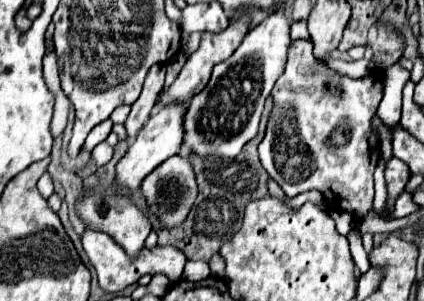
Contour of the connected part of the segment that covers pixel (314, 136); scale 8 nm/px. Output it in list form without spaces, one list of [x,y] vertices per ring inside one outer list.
[[[292,40],[286,70],[272,90],[274,110],[268,120],[266,136],[258,146],[260,162],[268,170],[270,178],[280,184],[286,196],[296,196],[306,190],[320,190],[332,208],[344,210],[356,220],[362,220],[370,212],[374,200],[372,174],[380,156],[380,148],[372,136],[370,118],[382,100],[382,76],[380,72],[372,72],[370,76],[352,80],[348,76],[316,76],[318,70],[320,62],[310,56],[310,42]]]

